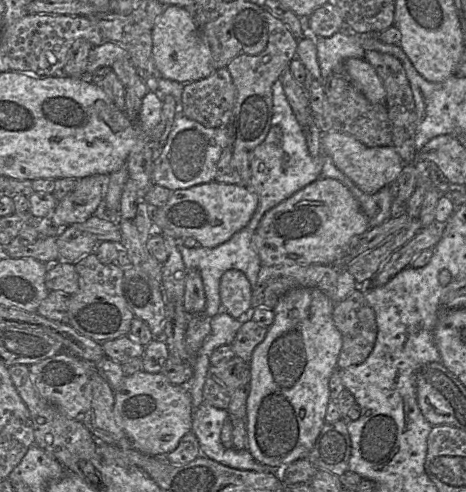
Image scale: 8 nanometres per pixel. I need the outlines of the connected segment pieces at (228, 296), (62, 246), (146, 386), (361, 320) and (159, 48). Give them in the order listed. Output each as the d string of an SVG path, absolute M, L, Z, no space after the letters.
M239 270L226 271L220 281L222 311L242 320L252 310L252 288L245 274Z
M72 224L57 237L59 261L75 265L81 257L95 254L98 243L93 235L75 228L75 224Z
M143 370L125 376L114 391L114 418L139 452L164 457L172 452L182 437L192 429L194 407L185 385L174 385L163 373Z
M358 287L334 306L333 321L343 341L337 362L339 369L364 362L376 342L375 312L367 302L363 290L363 287Z
M167 5L152 29L152 56L157 73L167 79L190 83L210 76L215 70L209 43L186 8Z

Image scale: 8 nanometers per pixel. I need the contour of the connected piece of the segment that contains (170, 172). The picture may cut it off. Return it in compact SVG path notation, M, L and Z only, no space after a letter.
M177 110L167 142L159 157L153 162L153 183L173 192L212 182L227 140L227 127L204 127Z

